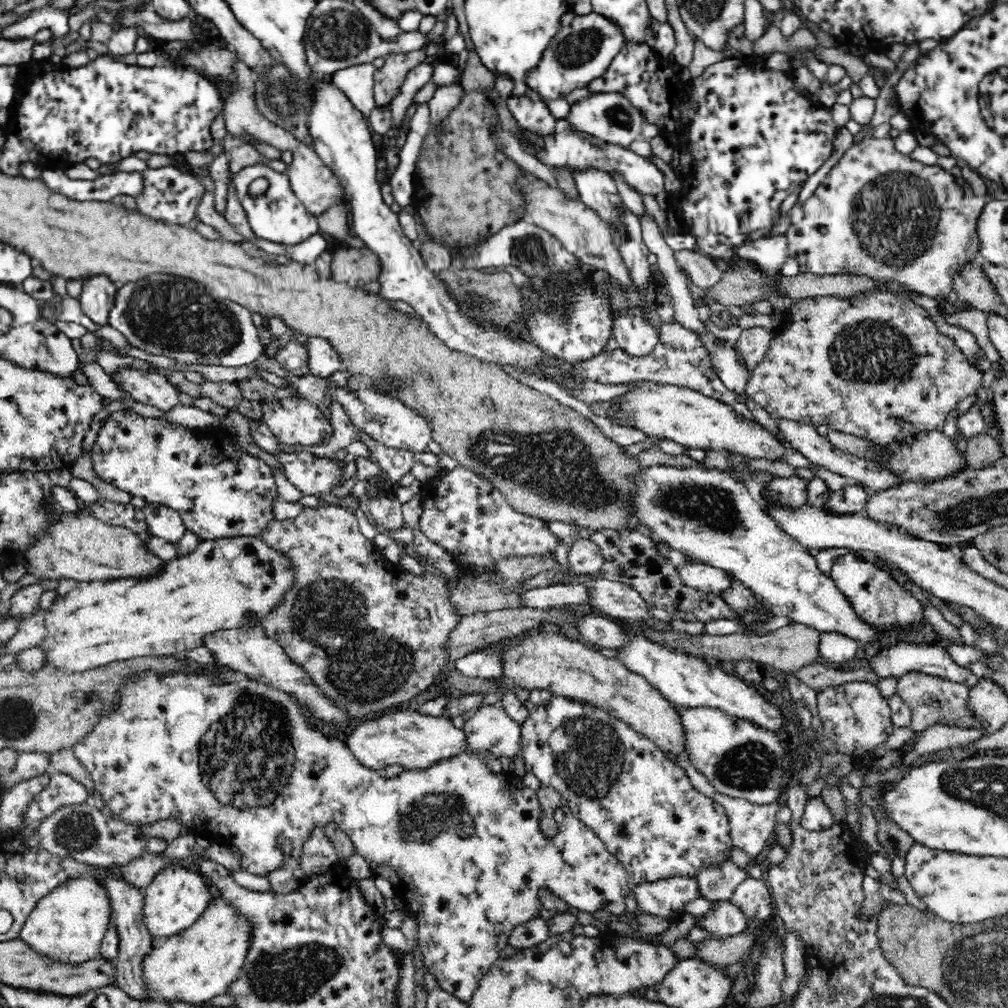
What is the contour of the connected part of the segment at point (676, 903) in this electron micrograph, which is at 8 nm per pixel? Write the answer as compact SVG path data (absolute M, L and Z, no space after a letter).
M674 877L654 883L638 883L633 887L639 913L675 919L684 905L698 897L696 879Z

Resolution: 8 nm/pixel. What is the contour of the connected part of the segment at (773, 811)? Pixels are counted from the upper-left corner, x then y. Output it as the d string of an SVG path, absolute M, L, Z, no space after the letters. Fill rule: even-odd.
M667 751L664 753L668 759L686 771L690 778L690 783L694 784L694 787L699 792L702 792L702 794L710 796L720 804L723 804L729 818L731 837L736 848L742 848L744 852L747 852L750 857L754 858L757 854L762 852L765 846L768 846L768 838L770 838L772 832L774 832L776 814L778 814L782 808L788 806L788 797L782 797L782 800L772 800L772 802L766 802L766 804L752 804L751 802L744 800L744 798L730 798L728 796L720 795L714 792L714 789L710 788L708 781L706 781L702 774L698 773L697 770L694 770L694 766L690 764L690 760L688 760L688 756L684 754L684 751L681 751L680 753Z

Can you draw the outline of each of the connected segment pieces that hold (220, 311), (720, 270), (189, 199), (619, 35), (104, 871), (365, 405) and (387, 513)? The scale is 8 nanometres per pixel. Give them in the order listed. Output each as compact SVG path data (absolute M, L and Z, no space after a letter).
M156 272L140 278L118 284L114 294L114 304L108 314L109 324L122 332L130 345L150 354L168 356L182 364L214 364L214 366L251 365L262 356L262 345L258 343L256 327L251 319L251 310L234 300L213 297L210 288L202 282L178 276Z
M676 251L675 259L689 275L693 284L700 288L710 288L718 284L725 270L722 264L696 251Z
M178 166L148 168L141 173L146 183L146 196L136 197L138 212L152 221L162 221L176 226L188 226L194 220L194 210L205 194L202 182Z
M594 11L586 15L576 14L571 25L562 27L552 39L539 67L527 76L526 84L548 98L564 98L571 90L584 87L586 82L606 70L627 40L625 30L626 27L615 20Z
M98 864L87 865L85 875L86 878L94 879L108 897L108 905L110 905L108 926L110 929L114 929L114 933L118 937L118 958L114 962L114 983L123 988L130 996L144 999L144 985L140 982L140 962L144 958L144 952L148 952L155 942L148 934L148 929L141 919L144 904L143 890L125 876L120 868L98 867Z
M335 388L329 392L329 395L332 395L335 390L338 401L347 408L352 422L374 440L388 447L410 450L415 454L428 451L428 444L433 440L435 428L427 414L406 406L399 399L377 396L371 390L349 393L347 389Z
M385 495L380 497L362 496L359 500L365 505L371 522L378 524L384 530L390 530L390 534L405 527L403 504L398 499L389 499Z

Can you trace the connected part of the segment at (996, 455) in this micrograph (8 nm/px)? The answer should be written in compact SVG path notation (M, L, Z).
M987 434L971 438L964 452L967 468L974 470L987 469L1003 456L1003 450L999 448L999 441Z

